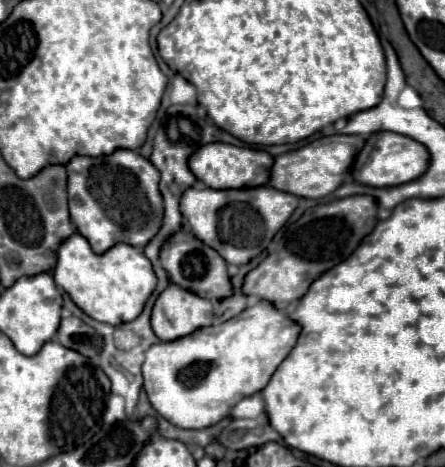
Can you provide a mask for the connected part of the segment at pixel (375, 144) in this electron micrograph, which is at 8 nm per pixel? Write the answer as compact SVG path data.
M377 132L371 134L367 140L367 150L363 154L363 170L355 172L353 178L367 184L367 186L397 186L411 182L413 178L419 178L425 172L425 166L429 166L429 152L421 142L413 142L413 138L405 138L403 134L393 132Z

